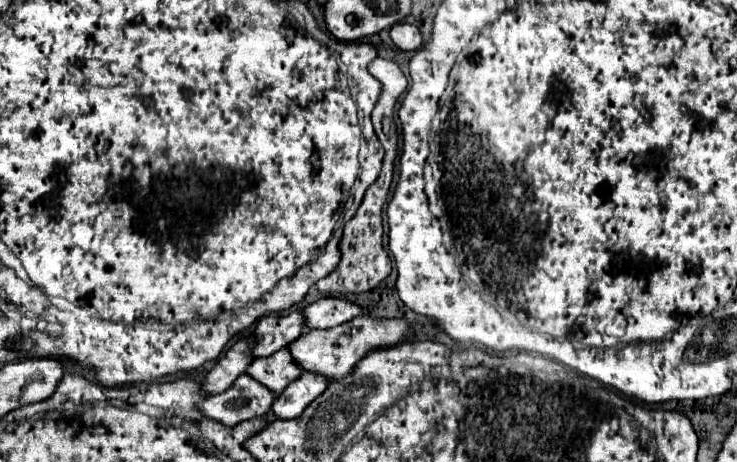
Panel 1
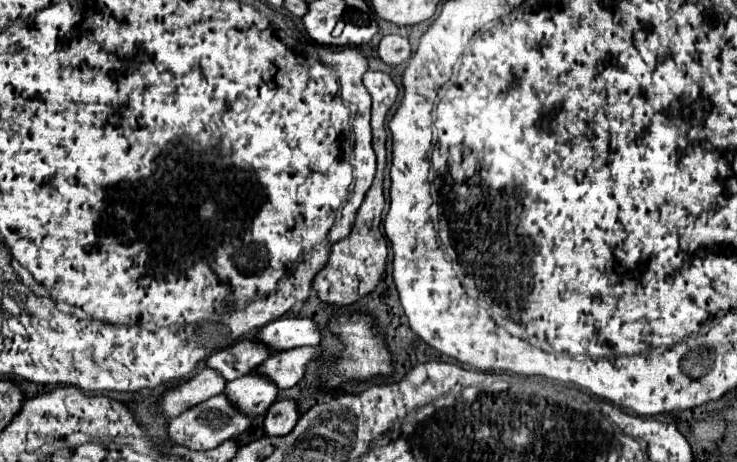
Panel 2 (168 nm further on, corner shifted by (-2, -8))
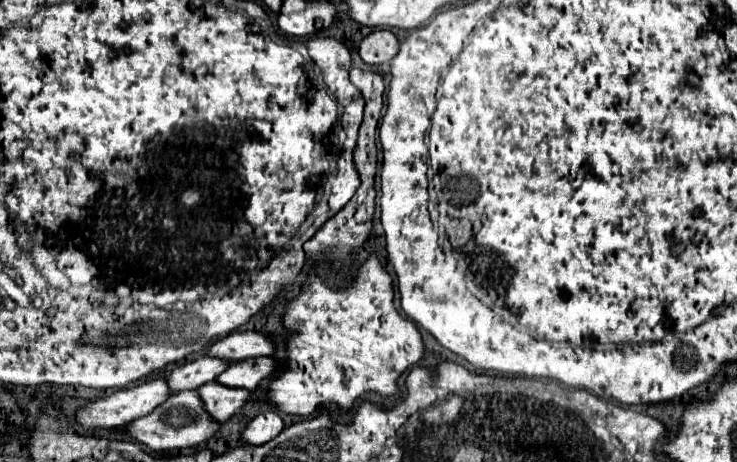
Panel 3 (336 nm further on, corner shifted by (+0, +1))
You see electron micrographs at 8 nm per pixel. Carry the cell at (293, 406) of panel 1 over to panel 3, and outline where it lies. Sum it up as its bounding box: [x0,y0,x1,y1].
[240,411,284,445]

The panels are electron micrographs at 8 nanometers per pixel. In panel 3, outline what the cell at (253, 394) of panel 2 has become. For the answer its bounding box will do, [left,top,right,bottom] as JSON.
[196,381,250,423]

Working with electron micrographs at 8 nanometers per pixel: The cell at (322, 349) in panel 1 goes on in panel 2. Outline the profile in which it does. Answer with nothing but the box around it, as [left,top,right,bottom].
[256,348,320,388]

